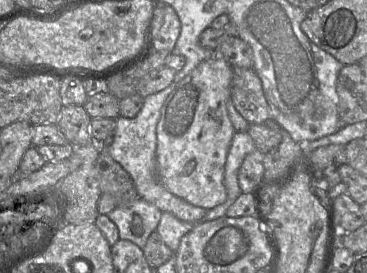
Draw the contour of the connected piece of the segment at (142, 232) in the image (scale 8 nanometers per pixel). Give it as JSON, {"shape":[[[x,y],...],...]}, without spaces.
{"shape":[[[138,198],[130,206],[117,207],[107,216],[117,226],[119,238],[143,249],[162,216],[155,205]]]}

